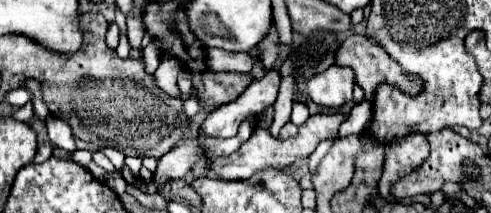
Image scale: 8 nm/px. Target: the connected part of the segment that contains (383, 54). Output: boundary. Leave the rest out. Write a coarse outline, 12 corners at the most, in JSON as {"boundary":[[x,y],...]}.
{"boundary":[[352,34],[336,54],[350,66],[368,102],[378,84],[398,86],[408,96],[422,92],[380,44]]}

